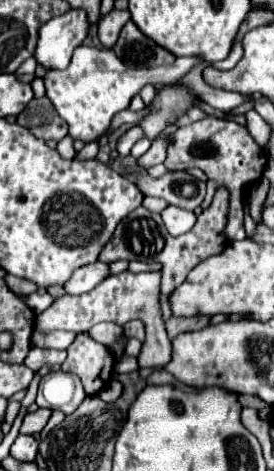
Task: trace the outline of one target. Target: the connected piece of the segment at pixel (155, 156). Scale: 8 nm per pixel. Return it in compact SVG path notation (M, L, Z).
M167 137L153 141L151 149L137 159L137 167L139 167L141 171L147 171L149 167L153 167L153 165L157 165L157 163L163 163L163 159L165 159L165 147L167 147L165 141L167 141Z

